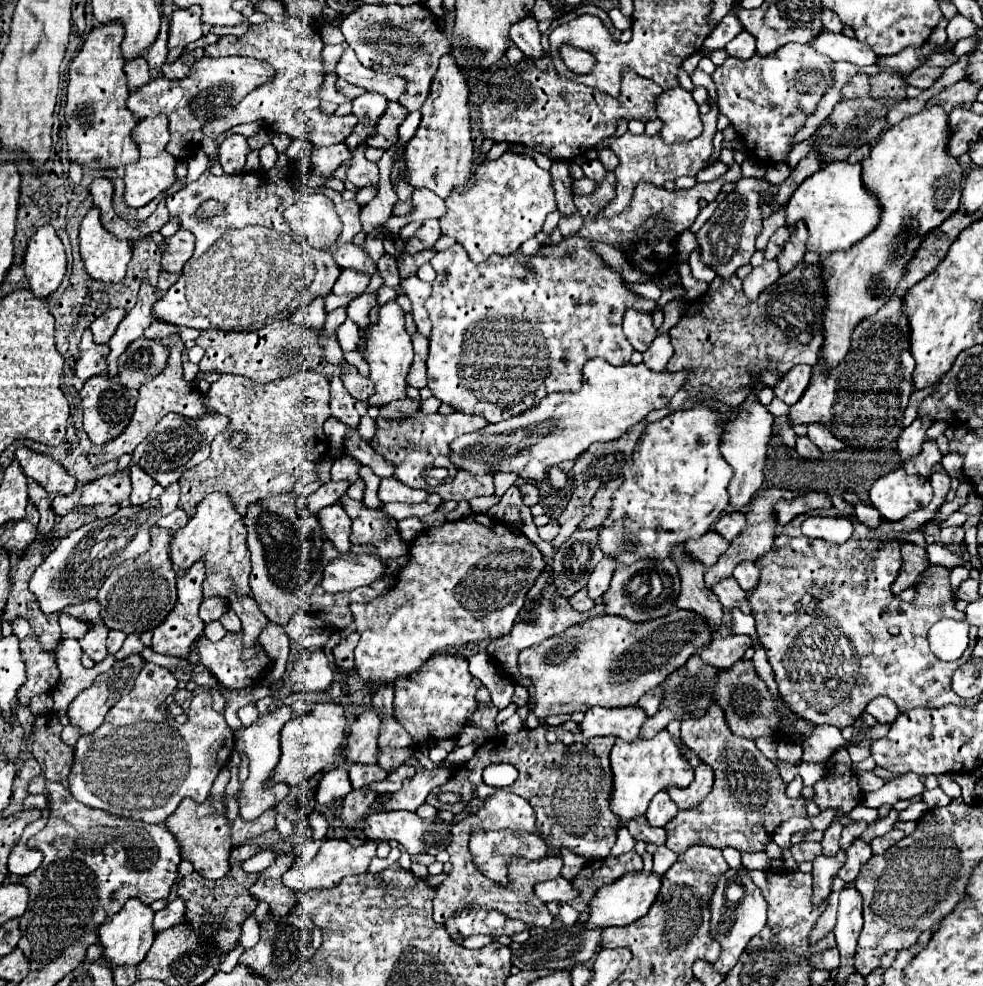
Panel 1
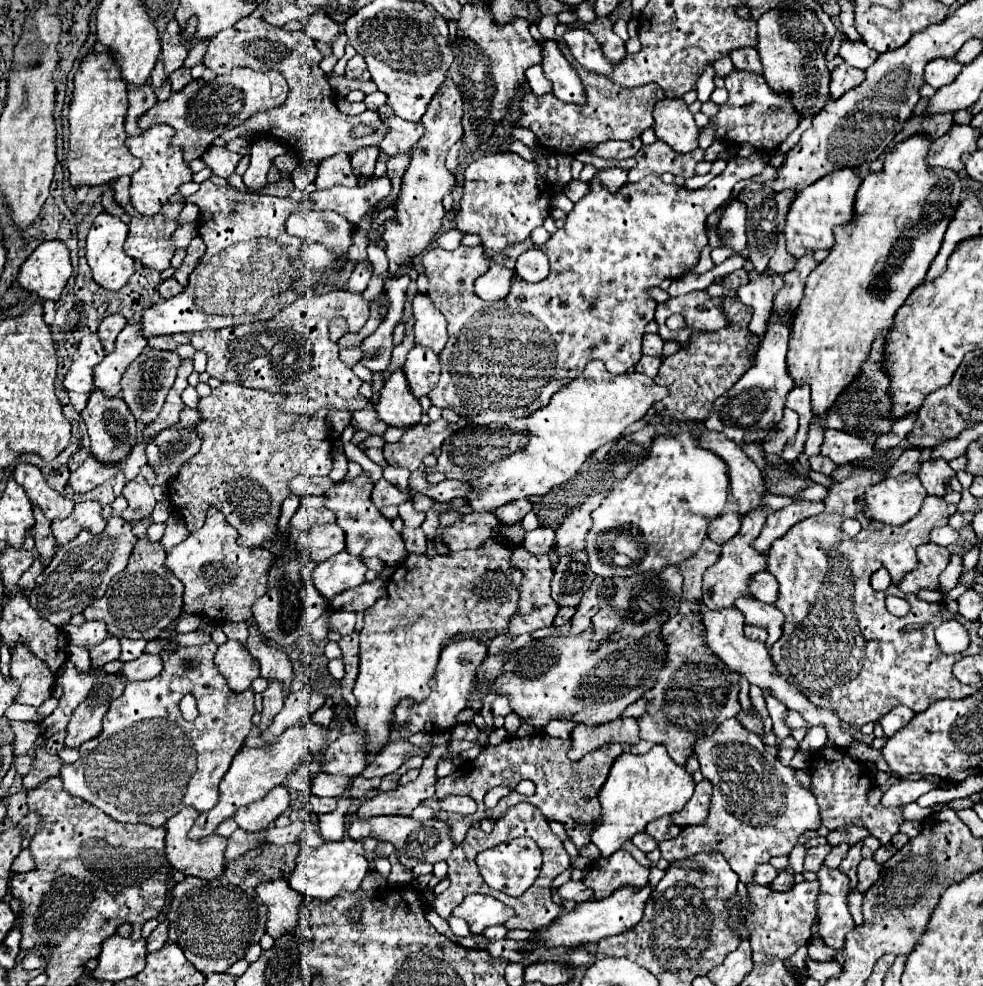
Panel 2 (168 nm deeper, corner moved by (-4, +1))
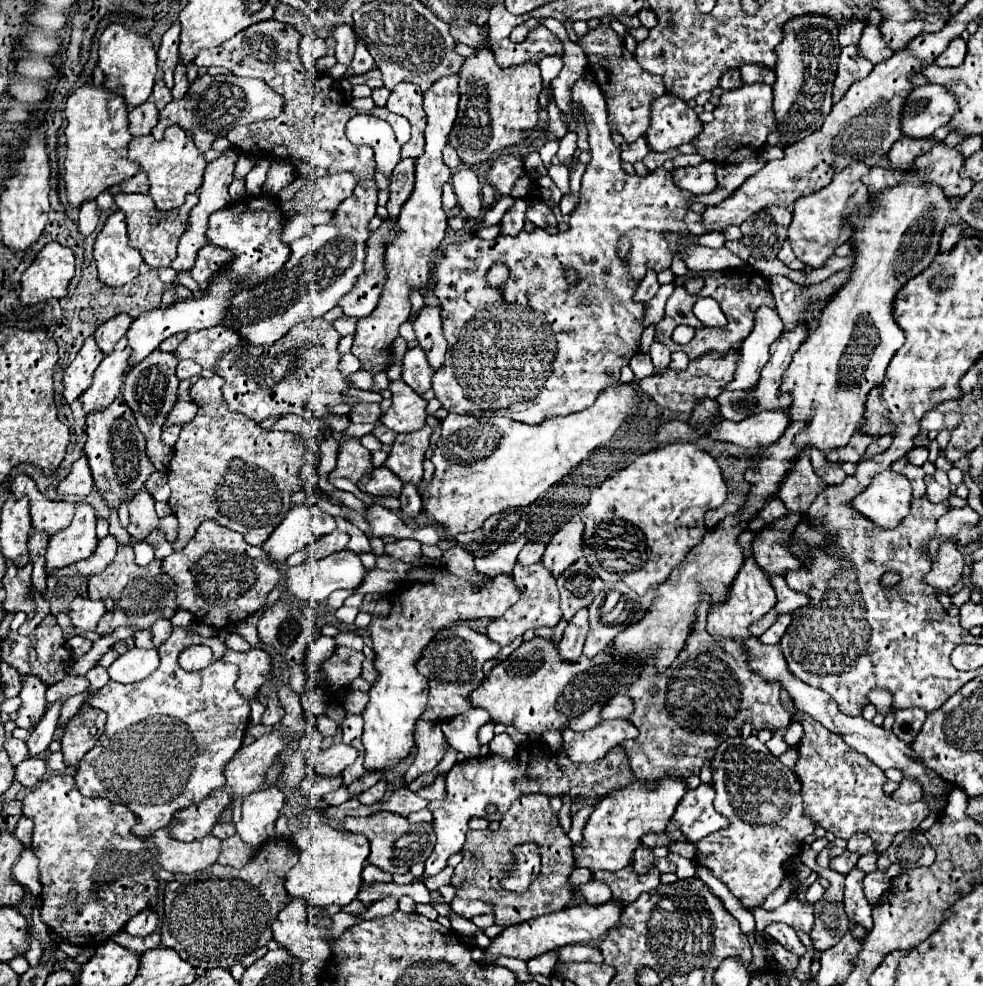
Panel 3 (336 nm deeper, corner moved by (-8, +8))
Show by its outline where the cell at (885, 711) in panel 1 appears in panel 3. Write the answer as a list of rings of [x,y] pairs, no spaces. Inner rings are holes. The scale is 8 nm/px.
[[[902,709],[902,711],[896,711],[896,721],[892,731],[898,739],[912,743],[912,739],[916,739],[916,735],[920,733],[924,721],[926,721],[924,709]]]

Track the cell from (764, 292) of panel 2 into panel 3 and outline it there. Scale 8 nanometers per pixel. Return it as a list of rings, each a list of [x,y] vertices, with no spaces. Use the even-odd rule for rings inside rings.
[[[760,307],[756,311],[754,323],[756,323],[754,331],[742,343],[734,381],[724,385],[724,389],[728,389],[728,391],[734,391],[734,389],[750,391],[752,387],[756,387],[758,377],[760,377],[760,369],[770,359],[768,349],[782,333],[782,319],[774,309]]]

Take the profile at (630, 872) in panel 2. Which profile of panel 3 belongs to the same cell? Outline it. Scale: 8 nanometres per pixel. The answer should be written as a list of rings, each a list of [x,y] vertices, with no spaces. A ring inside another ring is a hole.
[[[624,867],[616,873],[610,871],[596,871],[594,879],[608,883],[608,887],[612,889],[614,901],[620,901],[624,905],[636,901],[642,893],[652,891],[660,885],[660,871],[652,869],[648,875],[636,875],[632,871],[632,867]]]

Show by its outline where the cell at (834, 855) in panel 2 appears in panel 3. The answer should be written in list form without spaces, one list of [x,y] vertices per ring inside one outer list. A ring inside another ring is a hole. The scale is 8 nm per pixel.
[[[844,851],[844,855],[838,855],[836,859],[832,859],[830,869],[838,871],[838,873],[842,873],[842,875],[848,875],[848,873],[856,867],[856,861],[858,861],[858,855],[856,855],[856,853]]]

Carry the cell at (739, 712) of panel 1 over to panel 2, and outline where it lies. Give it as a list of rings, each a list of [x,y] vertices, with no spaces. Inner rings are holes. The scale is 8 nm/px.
[[[742,708],[736,718],[740,720],[740,724],[742,724],[746,730],[750,730],[750,732],[754,732],[754,734],[758,734],[758,736],[764,734],[764,718],[758,714],[756,708],[752,708],[752,710],[744,710],[744,708]]]

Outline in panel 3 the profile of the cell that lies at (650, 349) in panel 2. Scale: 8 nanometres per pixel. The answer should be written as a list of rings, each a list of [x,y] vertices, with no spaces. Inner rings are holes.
[[[656,341],[650,347],[650,357],[652,357],[656,373],[662,373],[668,367],[668,363],[670,363],[670,351],[668,351],[668,347],[664,347],[662,343],[656,343]]]

